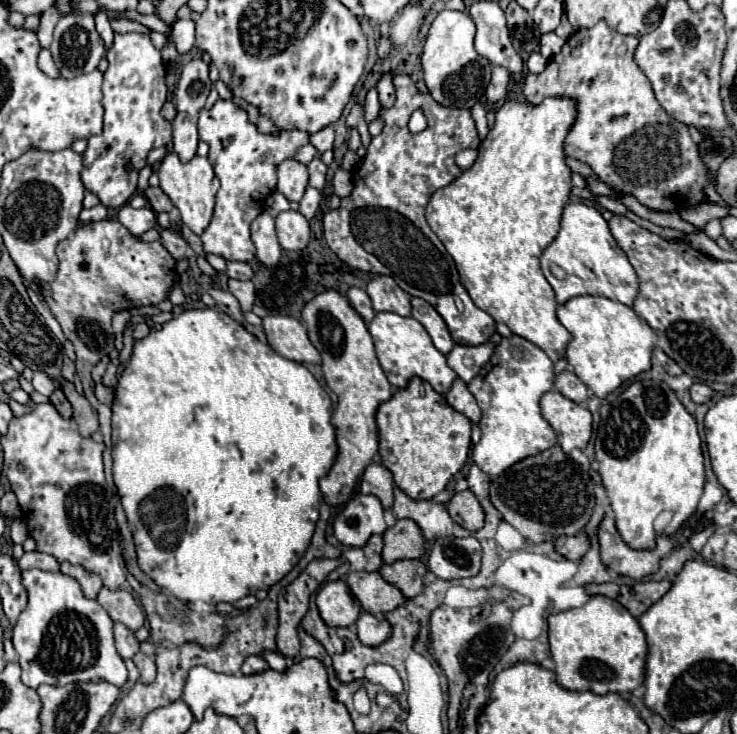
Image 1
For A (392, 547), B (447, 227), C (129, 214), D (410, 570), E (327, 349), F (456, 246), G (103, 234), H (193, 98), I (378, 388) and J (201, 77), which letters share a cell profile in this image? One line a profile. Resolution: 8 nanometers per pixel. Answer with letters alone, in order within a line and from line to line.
A
B F
C
D
E I
G
H J

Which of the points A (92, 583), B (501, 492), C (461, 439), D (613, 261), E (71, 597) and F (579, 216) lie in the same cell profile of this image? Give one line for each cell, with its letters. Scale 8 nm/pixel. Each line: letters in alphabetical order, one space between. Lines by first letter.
A
B
C
D F
E

